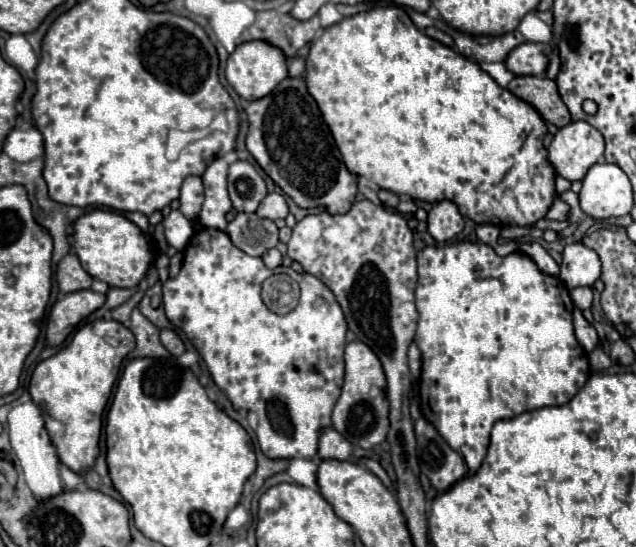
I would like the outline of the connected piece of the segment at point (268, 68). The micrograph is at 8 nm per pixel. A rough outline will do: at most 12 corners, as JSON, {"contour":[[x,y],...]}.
{"contour":[[243,42],[225,78],[259,100],[287,78],[287,58],[269,42]]}

